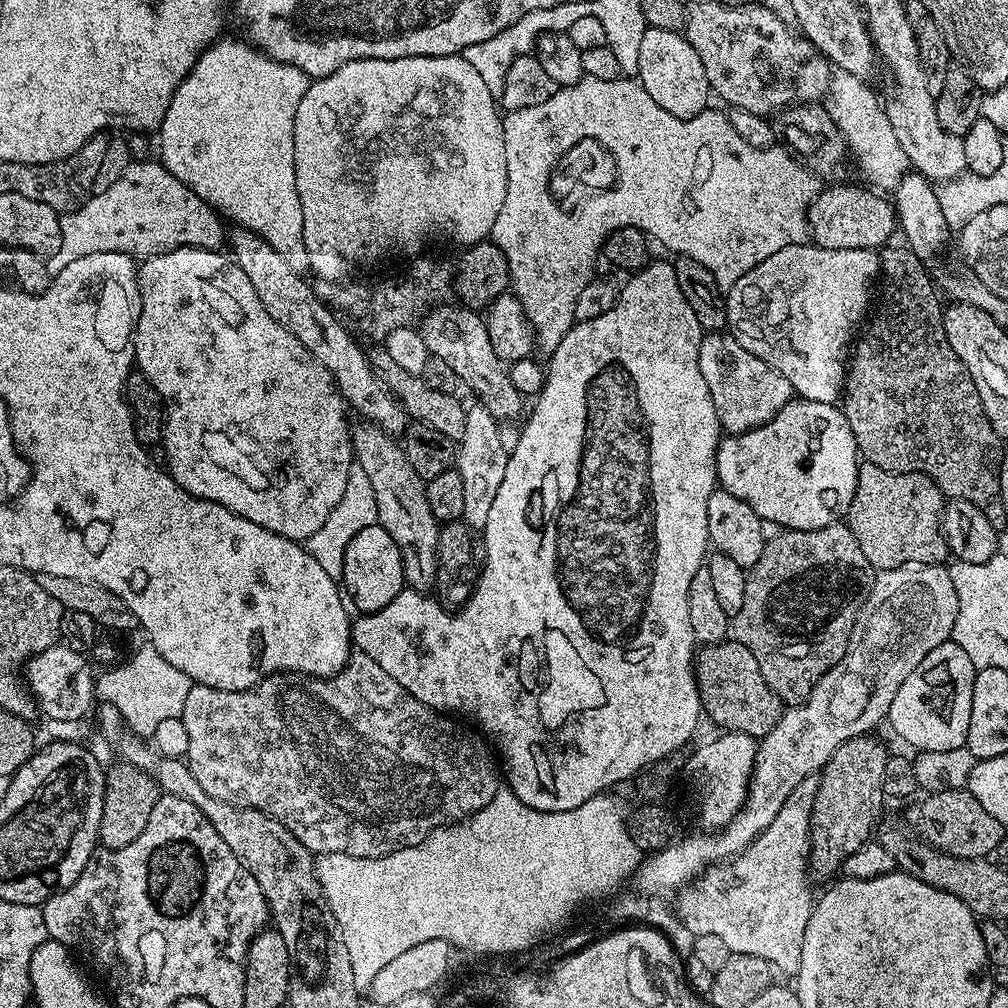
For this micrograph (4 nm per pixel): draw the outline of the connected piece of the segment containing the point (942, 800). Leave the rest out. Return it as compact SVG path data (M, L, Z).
M951 788L945 792L933 792L924 799L928 800L909 810L909 821L907 820L912 831L921 840L958 858L983 860L995 853L998 842L1002 842L1006 834L1006 829L982 807L982 802L978 802L978 798L974 798L964 788Z

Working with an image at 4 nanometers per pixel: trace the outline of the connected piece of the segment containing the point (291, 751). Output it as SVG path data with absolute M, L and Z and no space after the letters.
M353 651L348 664L333 676L304 676L300 672L278 672L268 676L252 688L241 692L223 692L207 688L201 684L193 684L190 694L186 694L186 704L178 718L179 723L190 737L190 746L186 763L190 774L216 800L232 804L236 808L257 808L260 812L273 816L302 846L306 846L314 854L346 854L358 858L378 858L403 848L422 842L436 828L446 824L454 824L473 816L482 806L486 806L498 794L502 787L502 776L489 741L479 731L471 727L463 728L451 715L436 711L414 698L374 658L364 652Z

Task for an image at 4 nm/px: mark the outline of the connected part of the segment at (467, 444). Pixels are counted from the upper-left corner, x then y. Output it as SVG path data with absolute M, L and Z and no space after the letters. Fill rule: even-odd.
M476 402L473 405L466 411L466 430L458 442L454 467L458 474L462 474L462 491L466 502L462 505L462 519L472 529L483 530L486 518L490 518L490 505L498 495L498 486L502 486L502 478L506 474L509 449L502 442L501 425L496 417L483 404Z

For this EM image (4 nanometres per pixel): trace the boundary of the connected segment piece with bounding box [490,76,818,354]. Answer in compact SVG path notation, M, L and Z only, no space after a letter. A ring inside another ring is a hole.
M585 76L584 79L578 81L577 84L571 84L565 88L557 87L556 93L550 98L546 98L546 102L542 102L538 106L526 106L526 146L506 146L506 202L502 202L502 210L498 210L498 218L494 221L494 230L491 234L492 243L498 247L502 247L502 236L534 236L534 232L566 232L566 244L568 244L568 264L554 264L546 266L542 262L538 262L538 266L534 268L534 250L528 248L530 254L526 256L518 256L518 244L516 240L512 242L512 250L508 250L508 240L506 240L506 262L508 263L508 279L510 281L511 291L520 299L522 310L526 314L526 318L532 324L534 333L534 344L537 349L540 348L544 354L551 354L554 350L558 350L558 342L562 342L562 338L572 329L572 325L577 323L574 314L574 306L578 302L578 294L582 294L582 290L591 280L594 279L592 272L596 268L596 256L601 255L604 247L604 239L614 230L625 228L626 226L634 226L640 228L649 237L654 238L664 248L669 248L672 254L676 256L689 256L694 258L694 262L702 262L702 266L706 266L706 270L710 270L710 274L714 274L714 278L718 282L718 286L722 289L729 289L734 286L734 282L738 282L738 278L742 278L742 274L746 274L750 270L754 270L754 266L758 266L758 262L762 262L766 258L770 258L770 254L778 254L778 250L782 250L791 244L802 244L809 239L808 230L808 208L815 199L818 191L817 177L811 171L804 170L801 176L780 176L780 168L784 172L788 172L792 168L793 157L787 151L779 152L779 147L773 146L762 149L750 146L750 142L744 141L738 135L738 130L734 130L734 126L730 126L727 115L723 111L713 112L707 110L698 114L689 120L676 118L673 114L668 114L666 110L662 110L657 102L654 102L643 86L632 78L621 78L619 80L599 80L598 78L590 78ZM586 136L600 136L598 146L590 146ZM564 148L568 148L568 216L564 216L564 212L556 212L556 204L552 204L552 200L548 200L548 192L544 192L544 179L546 178L546 169L551 168L550 158L560 160L558 152L564 152ZM610 148L612 152L616 152L616 160L620 160L620 166L616 162L612 162L610 158ZM618 172L620 172L620 188L616 188L616 192L608 192L608 196L600 196L604 186L608 182L618 182ZM558 282L568 282L568 316L542 316L542 310L548 312L548 306L558 304L560 298L558 292L554 292L554 286Z

